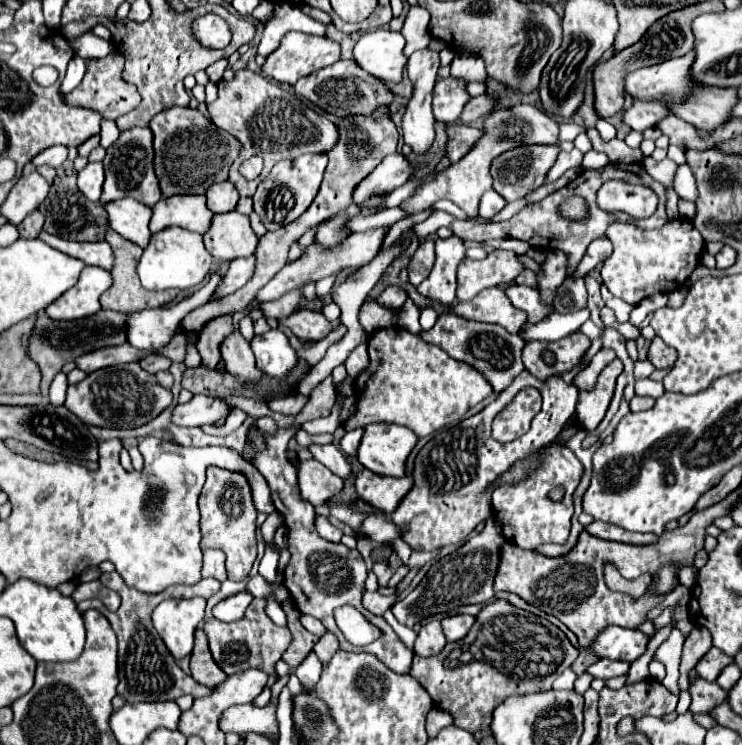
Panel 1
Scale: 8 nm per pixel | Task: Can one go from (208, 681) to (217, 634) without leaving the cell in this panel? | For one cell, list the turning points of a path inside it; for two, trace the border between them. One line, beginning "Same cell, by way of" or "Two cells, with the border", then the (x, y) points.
Two cells, with the border (203, 630), (207, 638), (208, 648), (212, 653), (212, 658), (227, 674)

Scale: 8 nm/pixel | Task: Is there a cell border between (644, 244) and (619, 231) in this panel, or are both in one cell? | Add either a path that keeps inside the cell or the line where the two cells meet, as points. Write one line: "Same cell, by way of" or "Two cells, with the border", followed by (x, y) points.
Same cell, by way of (630, 242)

